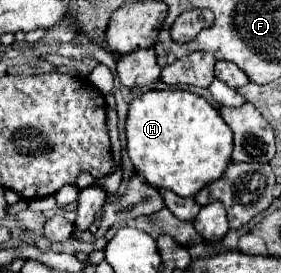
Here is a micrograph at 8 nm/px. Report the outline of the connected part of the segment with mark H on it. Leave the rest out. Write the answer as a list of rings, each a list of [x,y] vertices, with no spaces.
[[[147,91],[131,101],[127,117],[127,153],[149,185],[163,191],[165,207],[183,221],[193,221],[199,205],[191,197],[217,181],[231,163],[233,133],[219,111],[201,95],[189,91]]]

